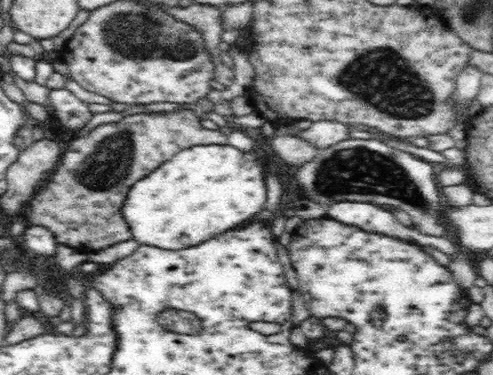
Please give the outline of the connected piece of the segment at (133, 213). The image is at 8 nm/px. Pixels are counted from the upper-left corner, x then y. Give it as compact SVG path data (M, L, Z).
M209 144L183 149L166 164L162 164L152 176L140 180L124 204L124 218L130 224L134 240L140 244L150 244L166 250L176 250L196 246L214 238L220 232L240 226L254 214L264 210L266 204L266 180L264 170L268 160L256 152L242 152L231 145Z

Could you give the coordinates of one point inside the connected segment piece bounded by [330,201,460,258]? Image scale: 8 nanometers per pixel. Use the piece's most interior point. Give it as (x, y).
(372, 218)

